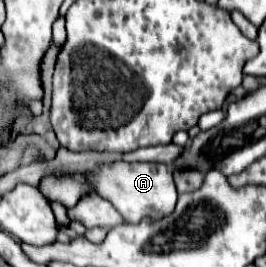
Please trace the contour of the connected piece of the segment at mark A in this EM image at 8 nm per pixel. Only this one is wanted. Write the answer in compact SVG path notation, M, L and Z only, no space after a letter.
M114 162L110 166L100 166L94 172L92 184L96 186L96 192L112 202L112 206L128 220L130 224L138 224L144 218L164 218L166 214L174 212L174 202L178 200L178 192L174 186L174 180L170 176L170 170L166 164L154 164L154 162Z

